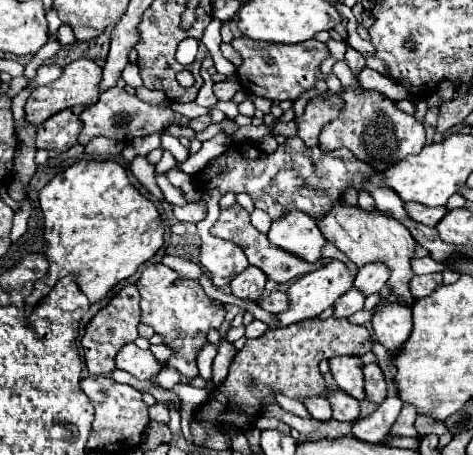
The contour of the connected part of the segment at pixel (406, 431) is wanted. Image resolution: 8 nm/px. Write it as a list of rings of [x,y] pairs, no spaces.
[[[406,404],[402,407],[398,419],[390,429],[390,437],[418,437],[414,428],[417,410],[414,406]]]

